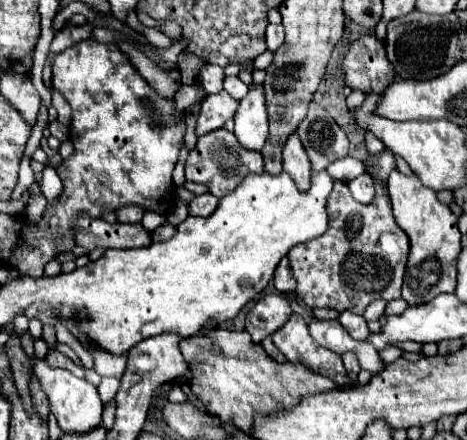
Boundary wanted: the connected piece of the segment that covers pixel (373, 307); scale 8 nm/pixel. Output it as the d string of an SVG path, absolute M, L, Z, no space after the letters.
M376 300L376 302L372 302L372 304L368 306L364 318L366 318L366 320L378 320L378 318L384 314L384 308L386 308L386 302L384 302L384 300Z

